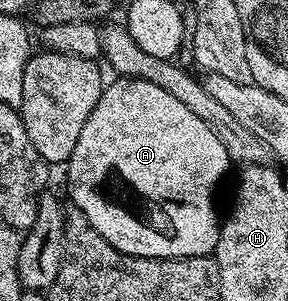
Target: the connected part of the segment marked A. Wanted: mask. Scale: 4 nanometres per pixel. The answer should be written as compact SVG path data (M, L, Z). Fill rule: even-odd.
M119 78L116 84L108 83L103 89L97 106L93 106L93 114L89 114L89 122L85 122L85 130L81 130L81 138L77 138L77 146L73 146L73 154L67 159L65 171L67 171L67 184L71 187L70 203L78 206L81 214L89 218L91 228L101 234L117 250L121 250L130 256L209 256L212 255L219 241L221 231L221 215L215 209L215 187L227 176L227 171L233 168L231 155L221 146L221 138L193 114L183 103L177 102L173 94L161 90L161 86L153 86L153 82Z

